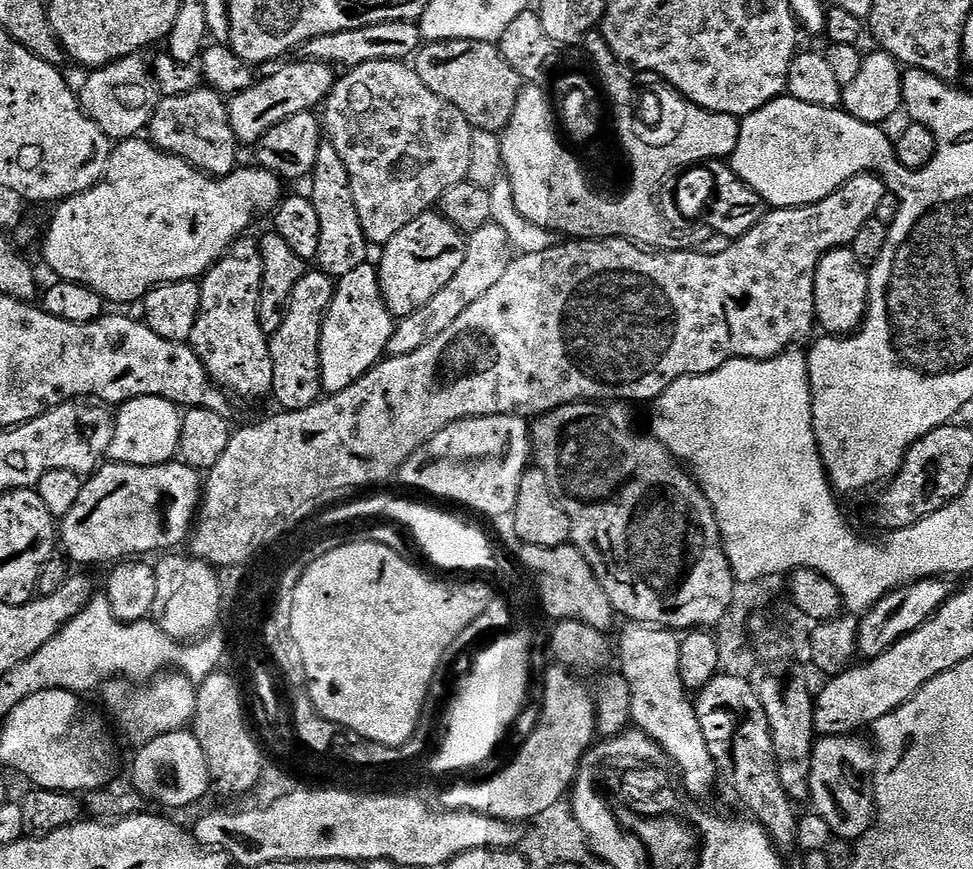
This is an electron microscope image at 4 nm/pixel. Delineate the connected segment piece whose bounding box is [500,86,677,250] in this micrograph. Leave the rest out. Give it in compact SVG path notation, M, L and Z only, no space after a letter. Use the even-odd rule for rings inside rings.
M521 87L514 114L500 136L500 144L502 172L513 187L514 206L530 222L564 238L626 239L649 250L677 247L658 200L644 200L644 196L636 200L636 196L625 191L620 201L612 202L599 200L592 193L585 169L558 135L552 102L543 87Z

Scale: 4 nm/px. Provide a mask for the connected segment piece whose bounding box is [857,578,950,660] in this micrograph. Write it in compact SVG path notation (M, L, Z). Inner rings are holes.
M944 578L934 580L917 580L899 591L889 592L883 596L857 623L857 653L866 660L880 657L891 645L910 635L915 628L948 601L950 595L949 581Z

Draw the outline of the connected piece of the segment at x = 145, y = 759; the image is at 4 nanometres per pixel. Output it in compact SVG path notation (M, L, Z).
M181 730L162 734L150 742L139 745L135 749L136 757L132 760L132 784L137 793L145 801L153 800L164 808L188 808L196 804L212 784L212 775L206 766L206 754L202 754L202 746L196 733Z

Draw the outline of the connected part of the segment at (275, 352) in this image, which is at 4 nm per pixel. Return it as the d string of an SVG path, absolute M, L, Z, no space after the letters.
M319 270L305 271L302 278L298 278L297 285L290 294L288 303L284 309L282 326L272 335L268 342L270 350L270 362L274 366L274 382L272 383L271 399L277 400L279 406L286 412L306 410L311 404L321 399L322 389L320 386L320 339L322 338L322 322L328 313L328 307L332 301L332 295L336 293L336 285L333 277Z

